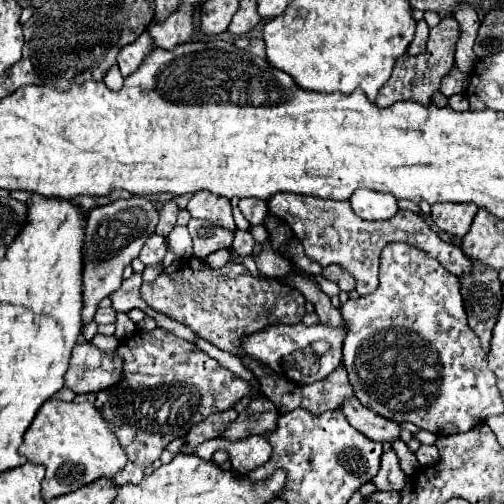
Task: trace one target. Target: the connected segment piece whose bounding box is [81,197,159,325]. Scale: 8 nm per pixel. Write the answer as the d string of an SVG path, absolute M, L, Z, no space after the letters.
M129 197L129 199L117 199L109 205L95 207L87 215L87 229L85 229L85 245L83 245L83 309L81 319L83 325L89 325L93 321L93 315L99 307L99 301L107 295L111 295L121 285L121 275L127 265L135 257L139 257L139 251L143 249L143 243L151 233L155 233L155 225L159 221L159 213L153 207L153 203L145 197Z

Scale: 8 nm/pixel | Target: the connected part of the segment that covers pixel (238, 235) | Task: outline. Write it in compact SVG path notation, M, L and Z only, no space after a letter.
M237 229L235 231L235 241L233 241L233 249L237 255L245 257L245 255L251 255L253 253L253 247L255 247L255 239L249 231L241 231Z

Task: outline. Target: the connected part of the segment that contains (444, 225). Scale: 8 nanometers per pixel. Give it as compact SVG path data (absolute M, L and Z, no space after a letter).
M437 203L431 207L431 219L433 223L457 237L463 237L471 223L473 217L477 215L477 205L465 205L465 203Z

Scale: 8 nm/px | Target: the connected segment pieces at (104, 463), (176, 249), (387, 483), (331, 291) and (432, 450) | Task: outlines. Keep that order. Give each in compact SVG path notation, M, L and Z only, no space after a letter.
M49 399L29 425L19 453L31 463L41 463L47 467L41 495L45 501L81 489L101 477L113 481L115 475L125 467L127 455L121 449L113 431L105 425L101 413L89 403L65 403Z
M177 225L177 227L169 233L167 243L169 243L169 249L171 249L177 257L191 257L191 255L193 255L191 237L189 237L187 227L179 227L179 225Z
M393 449L383 453L379 473L371 479L371 483L377 487L377 491L399 491L405 487L405 473L401 471Z
M315 275L315 281L317 281L317 285L319 285L319 289L323 291L323 293L327 293L329 297L339 295L339 287L335 285L335 283L331 281L327 281L323 275Z
M421 445L419 451L415 453L417 455L417 461L421 463L421 467L429 467L429 465L435 465L441 455L439 455L439 449L435 445Z

